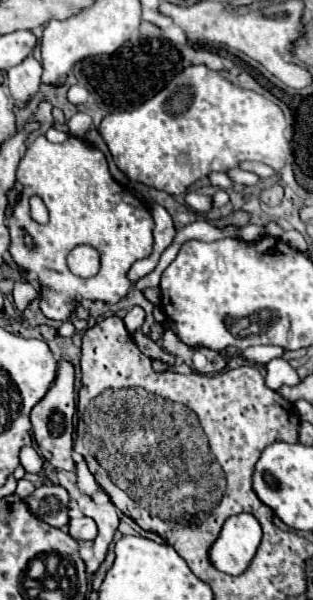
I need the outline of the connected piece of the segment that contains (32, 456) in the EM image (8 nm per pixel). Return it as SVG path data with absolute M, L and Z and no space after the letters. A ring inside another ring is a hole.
M24 446L20 450L20 464L26 468L26 472L38 474L40 468L42 468L42 458L40 458L40 454L32 446Z

